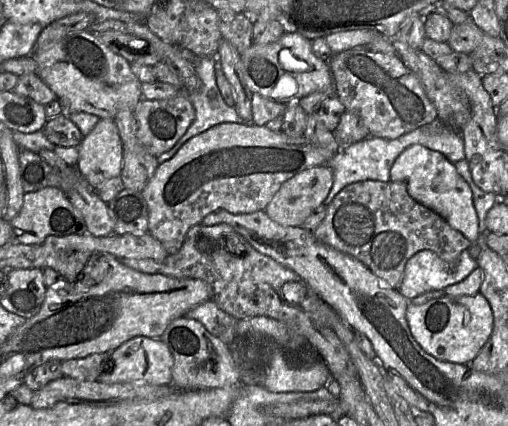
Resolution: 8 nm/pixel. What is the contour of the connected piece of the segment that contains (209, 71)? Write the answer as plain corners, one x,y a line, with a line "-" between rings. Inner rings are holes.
216,56
199,57
194,64
200,79
199,89
189,95
195,108
195,119
170,150
156,157
159,164
173,157
189,139
217,124
244,122
235,107
228,106
221,96
216,82

